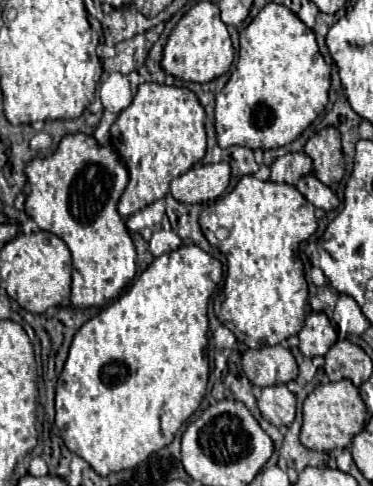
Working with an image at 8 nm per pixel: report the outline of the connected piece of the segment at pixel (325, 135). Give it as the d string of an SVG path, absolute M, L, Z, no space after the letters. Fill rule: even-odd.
M324 127L304 145L304 153L314 161L314 175L324 183L340 182L344 177L341 135L334 127Z

